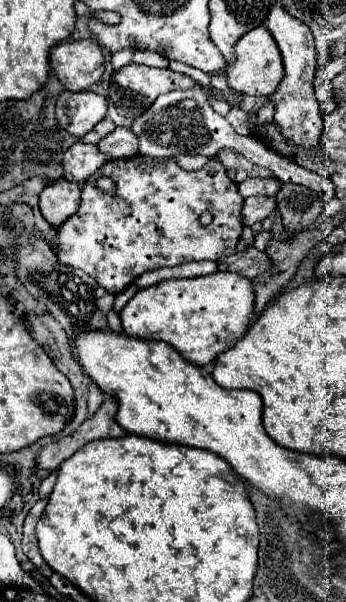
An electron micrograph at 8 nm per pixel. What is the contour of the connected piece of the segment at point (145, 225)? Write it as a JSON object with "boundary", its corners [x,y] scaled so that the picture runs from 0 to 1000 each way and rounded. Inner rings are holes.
{"boundary":[[[390,257],[350,267],[315,267],[286,284],[275,284],[234,314],[234,344],[228,350],[194,364],[171,380],[171,414],[165,427],[176,437],[223,444],[263,457],[292,477],[315,487],[338,490],[361,477],[373,477],[402,457],[460,444],[506,444],[546,434],[633,434],[639,427],[673,424],[685,417],[685,400],[697,394],[697,344],[702,327],[691,324],[679,304],[656,294],[650,277],[633,264],[604,264],[598,274],[575,284],[535,284],[500,264],[488,267],[442,267],[413,257]],[[286,294],[321,294],[332,301],[332,321],[298,321],[280,314],[275,301]],[[587,350],[616,354],[610,374],[581,374],[575,357]]]}

